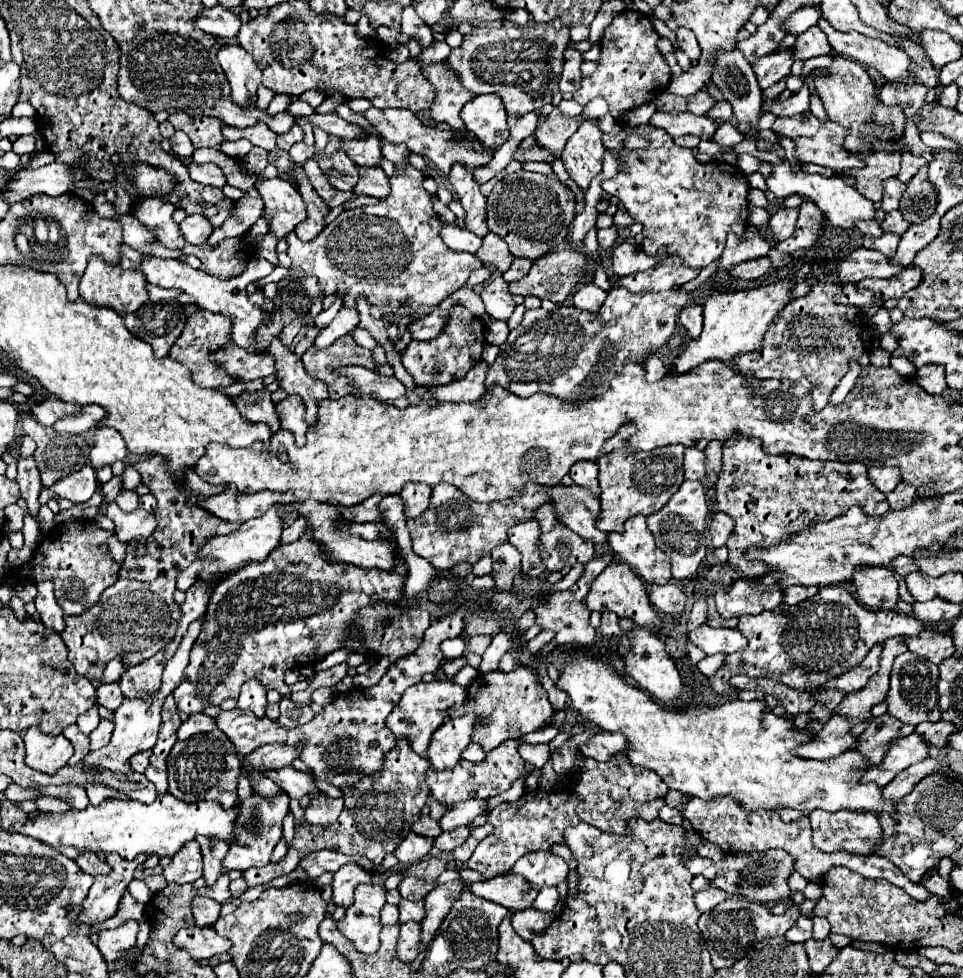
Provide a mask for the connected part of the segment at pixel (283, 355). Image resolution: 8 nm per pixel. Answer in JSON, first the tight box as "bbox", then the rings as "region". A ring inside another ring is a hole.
{"bbox":[267,338,329,426],"region":[[[279,338],[273,340],[273,346],[269,346],[267,352],[273,354],[273,358],[277,358],[277,378],[281,380],[281,388],[287,394],[295,394],[303,400],[305,422],[307,426],[315,426],[315,422],[319,420],[317,416],[319,402],[329,398],[327,386],[315,378],[309,378],[309,374],[305,374],[305,368],[299,356],[291,354],[291,350],[283,346]]]}

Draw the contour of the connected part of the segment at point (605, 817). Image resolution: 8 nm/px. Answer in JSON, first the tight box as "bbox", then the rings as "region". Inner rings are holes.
{"bbox":[467,754,667,880],"region":[[[623,754],[607,762],[597,762],[593,758],[585,758],[585,766],[579,772],[579,780],[575,782],[575,774],[567,774],[569,784],[563,784],[559,792],[545,794],[539,790],[525,790],[521,796],[521,806],[503,802],[487,814],[487,820],[495,826],[495,832],[485,838],[467,860],[467,866],[481,872],[485,880],[505,874],[513,868],[513,864],[535,850],[549,850],[553,844],[561,844],[561,834],[567,826],[589,822],[601,832],[619,832],[627,830],[627,818],[643,818],[655,820],[659,810],[665,806],[663,796],[667,786],[661,776],[653,774],[653,770],[643,766],[633,766]]]}

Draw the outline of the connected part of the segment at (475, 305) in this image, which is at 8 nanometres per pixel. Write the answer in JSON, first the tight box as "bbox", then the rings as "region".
{"bbox":[439,288,485,318],"region":[[[461,288],[461,290],[457,290],[457,294],[451,294],[439,308],[445,308],[447,310],[447,308],[451,308],[455,304],[463,304],[477,318],[481,318],[485,314],[483,302],[481,302],[479,294],[473,292],[473,288]]]}

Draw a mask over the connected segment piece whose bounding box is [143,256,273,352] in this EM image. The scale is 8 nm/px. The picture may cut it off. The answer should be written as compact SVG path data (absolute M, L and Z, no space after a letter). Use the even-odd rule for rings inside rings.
M143 256L143 274L151 284L161 286L161 288L183 290L185 294L189 294L197 300L199 308L229 316L233 322L235 344L249 350L249 352L255 352L253 350L253 330L257 330L257 326L261 326L261 322L265 320L265 312L247 300L245 286L253 280L265 278L265 274L271 274L271 272L273 272L273 264L267 262L265 258L257 256L257 258L249 260L249 270L245 270L245 274L241 274L239 278L233 278L229 282L221 282L219 278L213 278L213 276L205 274L203 270L195 270L195 268L191 268L179 260L163 260L163 258L155 258L155 256Z

